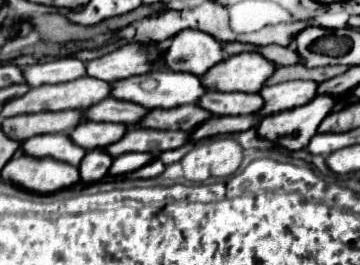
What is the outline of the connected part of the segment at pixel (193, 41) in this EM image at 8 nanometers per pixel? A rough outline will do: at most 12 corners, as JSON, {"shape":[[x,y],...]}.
{"shape":[[184,30],[162,52],[168,70],[204,76],[222,42]]}

